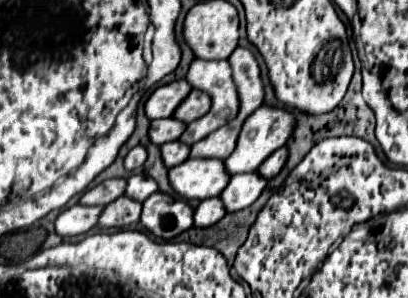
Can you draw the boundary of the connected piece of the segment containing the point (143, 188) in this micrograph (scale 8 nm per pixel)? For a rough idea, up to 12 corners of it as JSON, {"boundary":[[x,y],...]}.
{"boundary":[[149,175],[127,179],[125,195],[143,203],[159,187]]}

